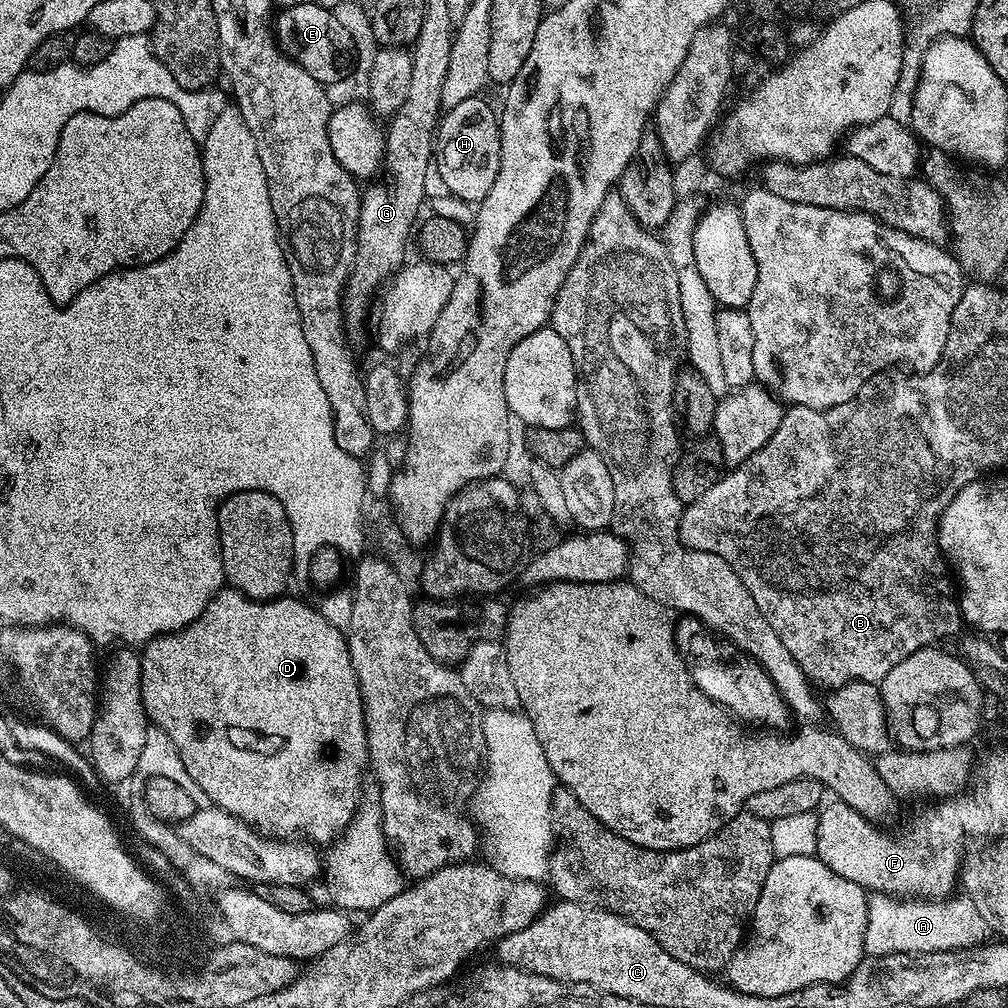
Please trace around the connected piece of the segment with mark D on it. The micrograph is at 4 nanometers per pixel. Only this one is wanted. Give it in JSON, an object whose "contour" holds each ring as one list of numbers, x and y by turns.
{"contour":[[229,586,217,592,216,597,206,606,206,610,202,610,202,614,194,622,190,622,178,632,156,636,143,645,140,652,142,666,140,693,144,713,149,721,155,727,162,729,170,738,170,742,174,742,182,758,182,766,186,766,190,778,194,778,194,782,202,786,202,790,215,807,234,814,238,819,251,824,257,832,277,840,299,838,316,846,321,846,320,844,328,846,352,821,356,805,362,799,360,783,363,782,364,772,366,776,366,769,370,764,364,703,356,671,350,662,350,650,345,633,341,629,330,626,330,622,322,618,319,607,312,605,311,608,310,605,303,604,290,595,284,594,272,600,252,600]]}

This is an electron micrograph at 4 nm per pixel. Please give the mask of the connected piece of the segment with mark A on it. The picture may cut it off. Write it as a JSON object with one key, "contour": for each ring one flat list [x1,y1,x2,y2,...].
{"contour":[[871,893,867,902,864,952,869,956,892,953,940,953,976,947,980,943,985,943,989,934,985,918,979,913,974,900,967,894,956,894,947,900,928,901]]}

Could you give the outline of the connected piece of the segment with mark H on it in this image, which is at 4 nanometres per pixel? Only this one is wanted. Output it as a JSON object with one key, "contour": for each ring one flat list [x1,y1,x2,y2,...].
{"contour":[[483,97,463,99,446,117,438,128,438,168,443,184,458,198,480,203,494,184,501,164,501,130,499,115]]}

